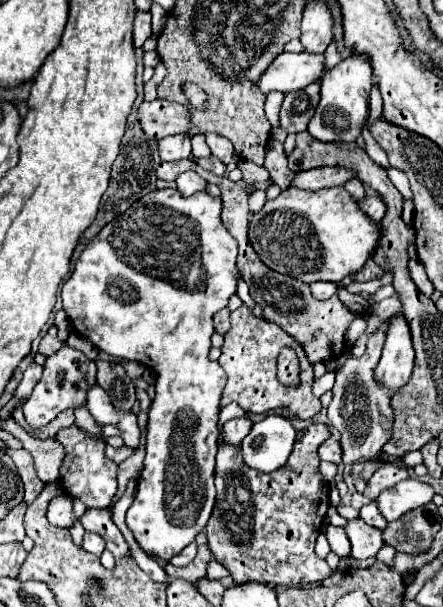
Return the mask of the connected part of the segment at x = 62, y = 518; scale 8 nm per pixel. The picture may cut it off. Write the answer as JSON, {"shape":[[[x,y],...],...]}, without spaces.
{"shape":[[[58,496],[51,500],[48,506],[48,520],[56,526],[70,528],[74,522],[74,512],[70,496]]]}

